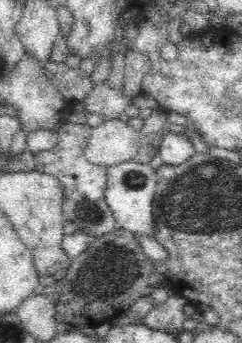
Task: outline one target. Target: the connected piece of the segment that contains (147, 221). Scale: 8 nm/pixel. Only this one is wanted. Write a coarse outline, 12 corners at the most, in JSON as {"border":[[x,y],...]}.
{"border":[[150,164],[108,172],[105,201],[117,227],[153,237],[158,187]]}

